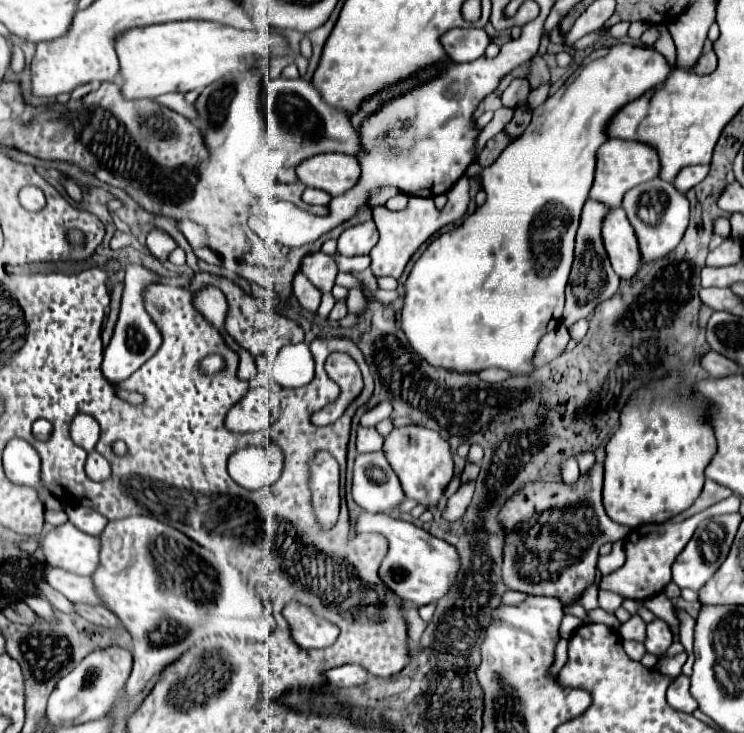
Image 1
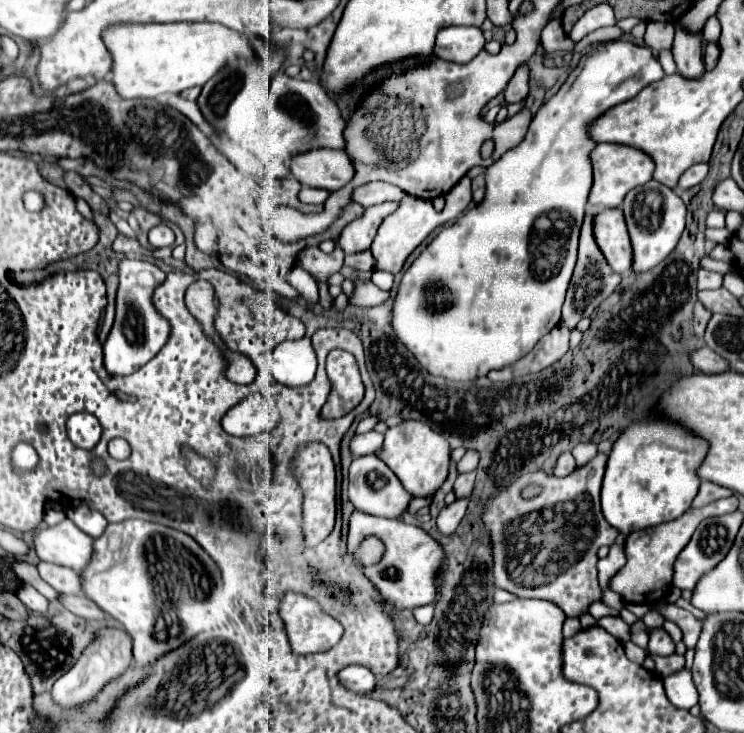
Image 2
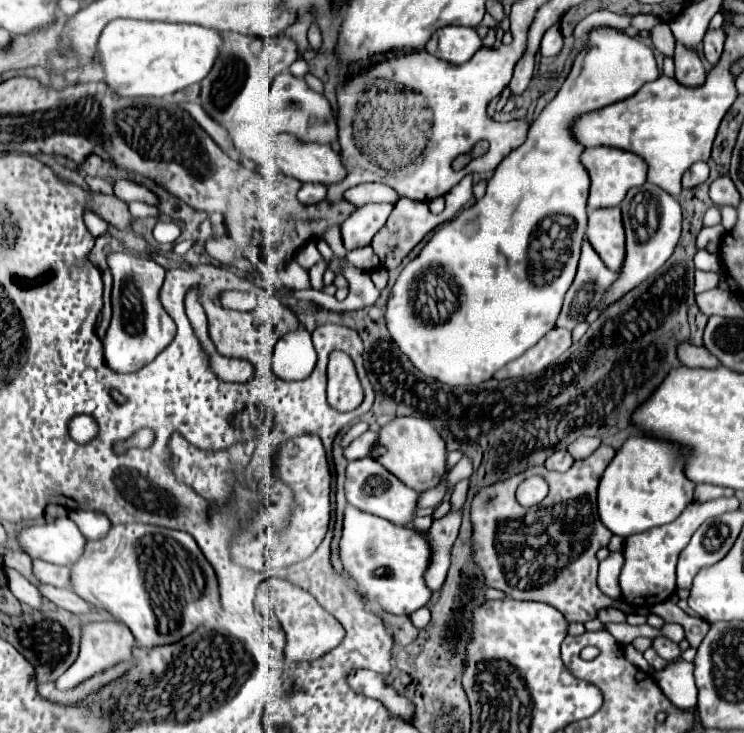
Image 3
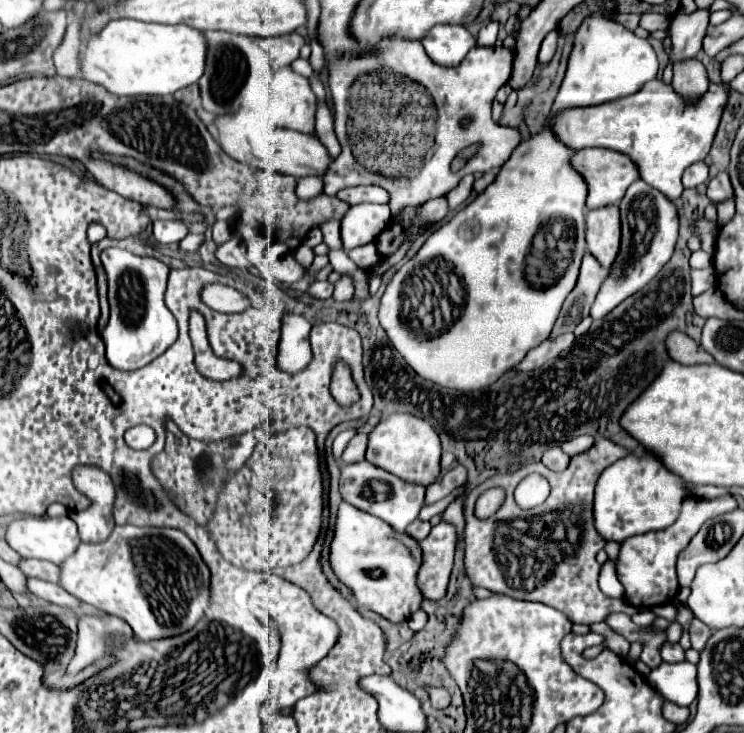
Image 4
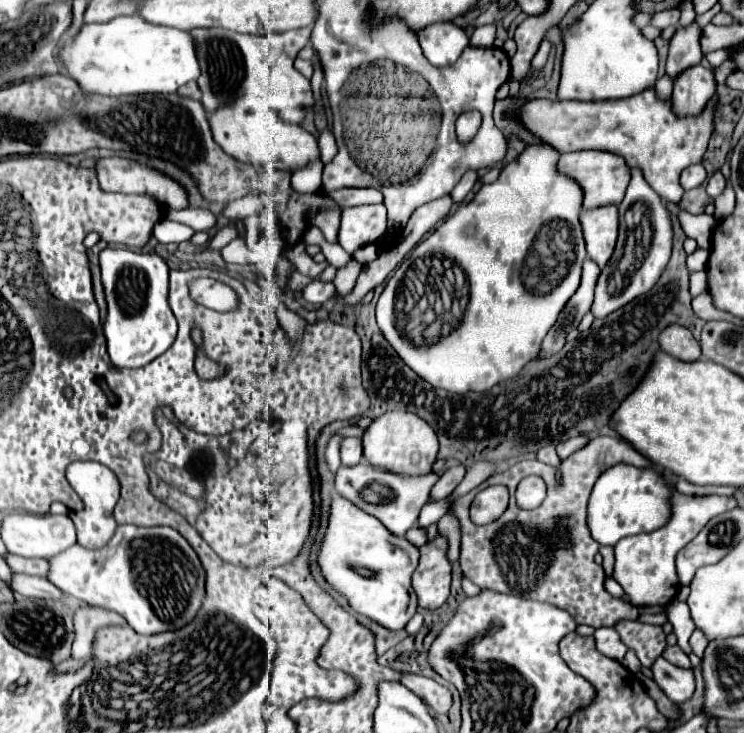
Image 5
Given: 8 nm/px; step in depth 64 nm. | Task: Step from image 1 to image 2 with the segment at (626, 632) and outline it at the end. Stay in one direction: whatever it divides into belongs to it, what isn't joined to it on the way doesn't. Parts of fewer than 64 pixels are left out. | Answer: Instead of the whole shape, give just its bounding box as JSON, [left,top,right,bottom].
[632,622,648,648]

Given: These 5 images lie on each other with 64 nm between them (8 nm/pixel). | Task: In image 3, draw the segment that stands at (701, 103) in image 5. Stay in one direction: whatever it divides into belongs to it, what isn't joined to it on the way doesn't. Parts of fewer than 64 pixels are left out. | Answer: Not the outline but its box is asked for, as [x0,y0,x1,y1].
[674,46,706,88]

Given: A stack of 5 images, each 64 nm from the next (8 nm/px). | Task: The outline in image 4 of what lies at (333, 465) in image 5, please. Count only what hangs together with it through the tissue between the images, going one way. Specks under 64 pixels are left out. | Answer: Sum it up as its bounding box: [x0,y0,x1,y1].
[332,430,356,460]

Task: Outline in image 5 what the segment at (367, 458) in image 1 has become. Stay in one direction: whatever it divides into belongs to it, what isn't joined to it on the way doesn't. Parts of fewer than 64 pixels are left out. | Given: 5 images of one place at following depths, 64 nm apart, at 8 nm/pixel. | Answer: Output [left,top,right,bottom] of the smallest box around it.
[336,462,438,536]

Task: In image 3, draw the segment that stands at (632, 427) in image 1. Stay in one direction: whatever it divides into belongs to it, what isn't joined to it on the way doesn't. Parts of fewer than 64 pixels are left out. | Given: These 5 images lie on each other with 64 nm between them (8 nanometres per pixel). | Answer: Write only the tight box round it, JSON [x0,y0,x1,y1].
[598,434,694,538]

